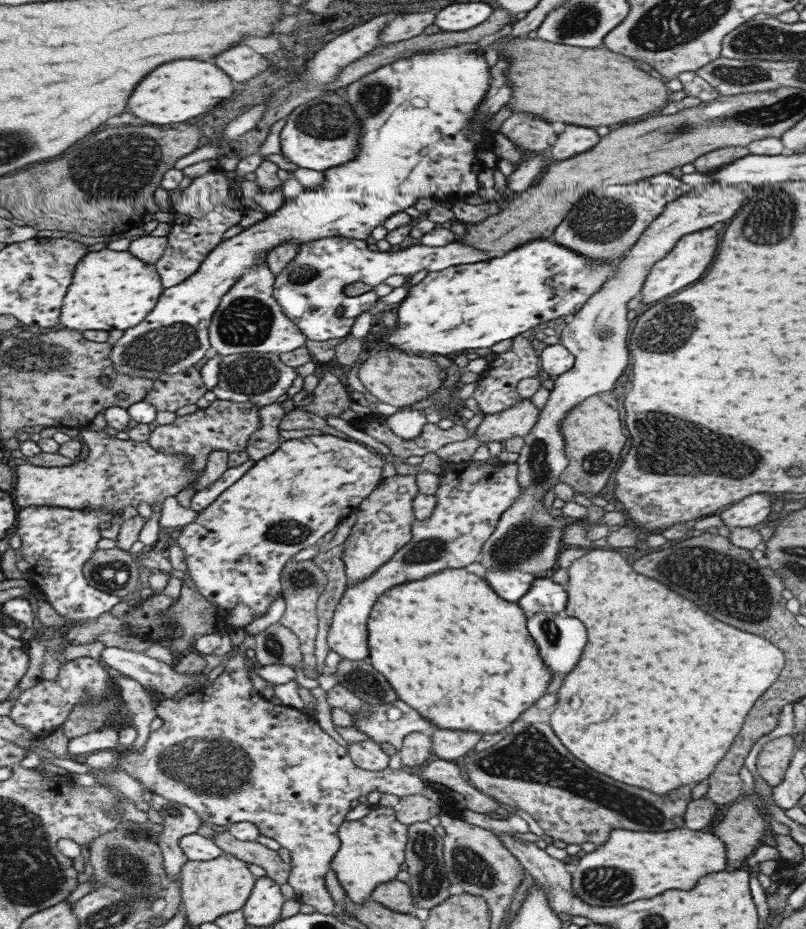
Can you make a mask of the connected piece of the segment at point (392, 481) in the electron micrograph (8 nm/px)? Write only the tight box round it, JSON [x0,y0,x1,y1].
[341,476,417,583]

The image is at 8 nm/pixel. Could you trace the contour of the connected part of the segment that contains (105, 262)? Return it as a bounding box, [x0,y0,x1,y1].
[59,247,162,330]

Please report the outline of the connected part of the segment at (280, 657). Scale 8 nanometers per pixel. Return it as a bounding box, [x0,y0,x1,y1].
[253,622,302,668]

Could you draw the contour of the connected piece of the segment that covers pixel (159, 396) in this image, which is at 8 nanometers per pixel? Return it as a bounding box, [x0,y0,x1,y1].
[142,366,206,411]

